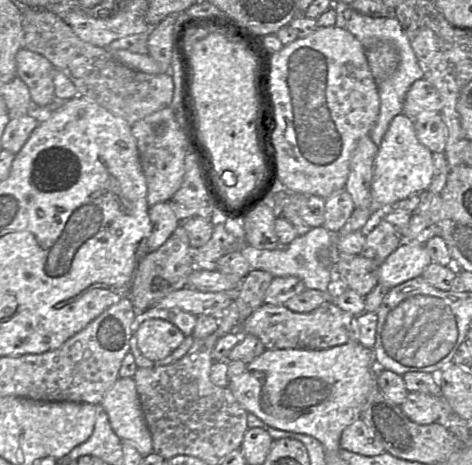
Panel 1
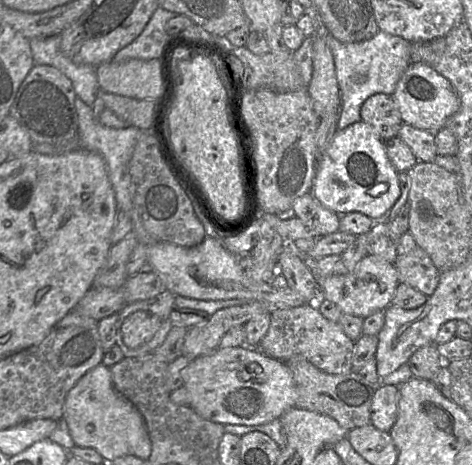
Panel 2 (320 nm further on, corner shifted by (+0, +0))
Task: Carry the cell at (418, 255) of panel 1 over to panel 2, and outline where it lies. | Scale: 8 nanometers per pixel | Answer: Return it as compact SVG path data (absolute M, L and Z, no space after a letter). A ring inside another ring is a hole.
M371 254L362 258L352 271L327 277L318 274L316 259L309 257L303 259L303 262L315 277L321 298L335 303L343 314L350 314L363 319L390 306L399 284L398 272L394 263Z

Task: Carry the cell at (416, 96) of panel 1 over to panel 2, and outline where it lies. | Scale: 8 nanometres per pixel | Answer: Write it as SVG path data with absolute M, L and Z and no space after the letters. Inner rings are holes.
M392 95L370 96L361 106L360 115L361 121L369 124L382 140L397 137L404 124Z

